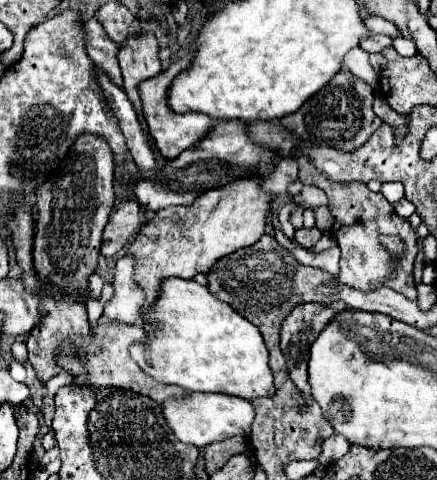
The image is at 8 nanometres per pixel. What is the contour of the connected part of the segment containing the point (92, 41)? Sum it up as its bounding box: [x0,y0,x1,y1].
[84,18,123,86]

